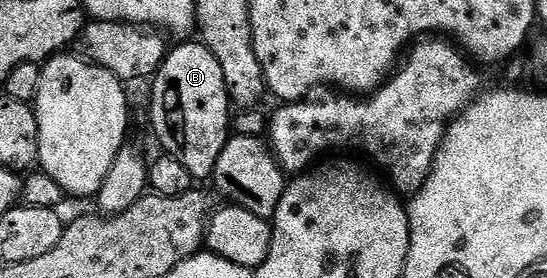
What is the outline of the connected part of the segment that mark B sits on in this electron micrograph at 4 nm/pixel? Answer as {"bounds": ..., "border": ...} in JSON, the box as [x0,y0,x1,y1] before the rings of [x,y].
{"bounds":[152,42,231,178],"border":[[[181,42],[178,48],[168,49],[165,61],[152,77],[153,84],[153,132],[164,151],[177,157],[194,178],[212,177],[215,162],[223,154],[231,135],[229,108],[231,101],[227,82],[219,58],[200,42]]]}

